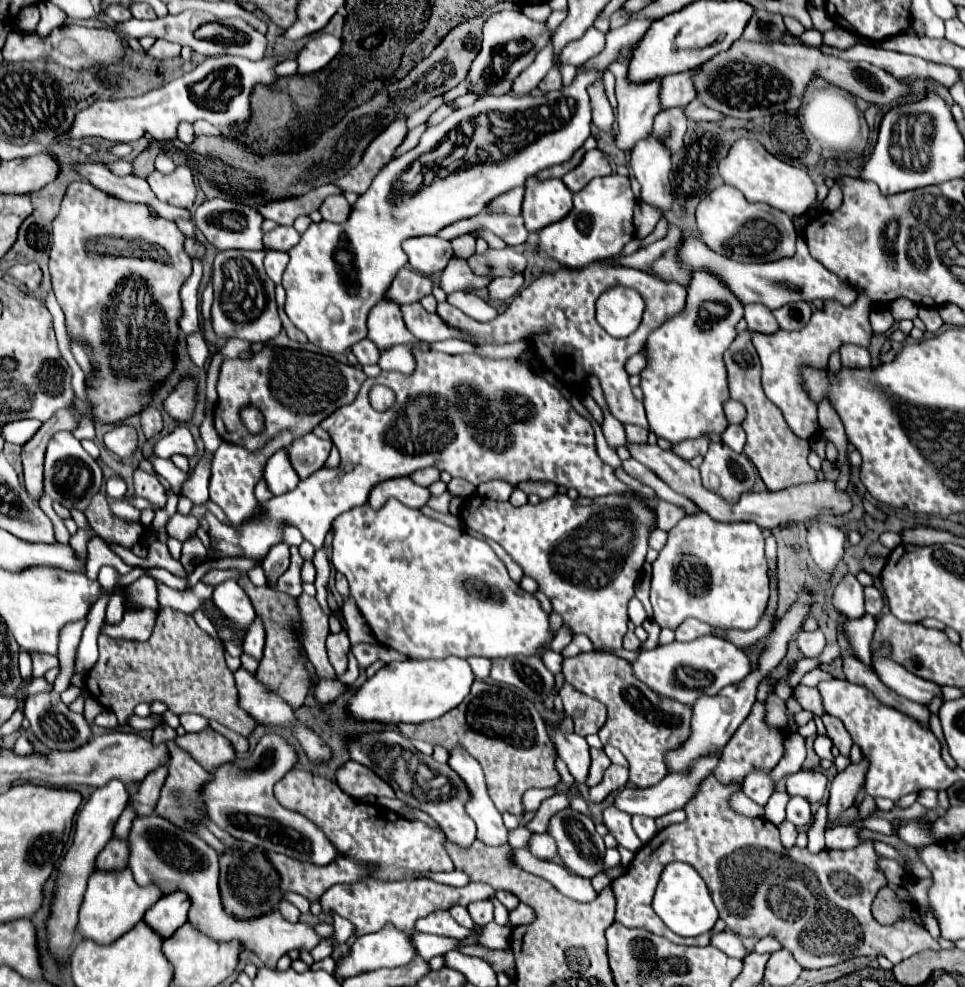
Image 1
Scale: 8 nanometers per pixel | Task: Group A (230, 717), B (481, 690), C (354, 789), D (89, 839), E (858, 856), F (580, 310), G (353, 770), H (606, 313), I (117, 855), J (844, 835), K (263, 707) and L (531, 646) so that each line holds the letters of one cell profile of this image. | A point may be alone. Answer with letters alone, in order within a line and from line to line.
A
B
C G
D
E
F
H
I
J
K
L

